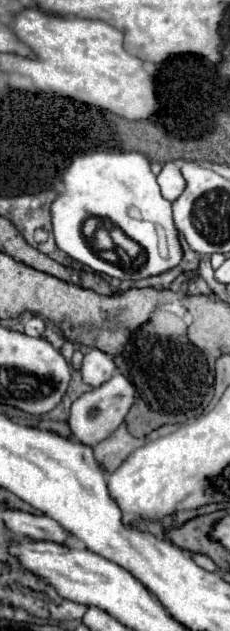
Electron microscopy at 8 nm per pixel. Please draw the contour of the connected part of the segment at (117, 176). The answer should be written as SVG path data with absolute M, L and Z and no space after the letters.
M88 151L88 153L72 155L68 159L68 167L60 175L60 181L64 183L64 191L50 205L52 231L54 231L54 237L56 237L58 249L62 249L72 259L88 265L90 269L94 269L98 273L108 273L110 275L110 271L106 271L106 263L94 263L92 245L82 235L84 219L88 219L92 215L98 215L98 217L106 217L112 223L116 223L130 239L134 239L146 251L146 261L142 265L142 273L120 273L122 279L126 279L126 277L130 277L130 279L144 279L144 277L150 277L150 275L158 275L158 273L164 273L164 271L176 267L182 261L182 247L180 247L180 239L178 239L180 233L176 231L176 225L172 223L172 203L166 201L160 195L160 187L156 183L156 175L152 175L150 161L142 153L136 153L136 151L128 151L128 153Z

